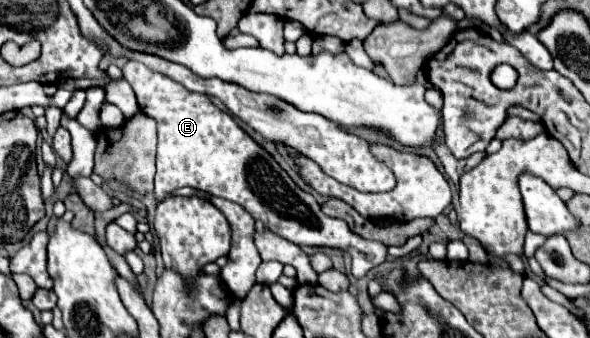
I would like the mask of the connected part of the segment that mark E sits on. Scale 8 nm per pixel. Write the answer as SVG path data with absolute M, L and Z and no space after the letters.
M128 61L122 67L122 73L138 97L140 111L158 123L158 171L154 189L158 201L172 191L190 185L242 205L256 221L262 221L266 229L298 246L336 247L346 251L352 257L351 274L354 277L355 269L361 269L361 264L384 262L387 257L384 243L362 239L352 233L342 219L324 215L318 201L310 193L304 193L274 157L264 151L230 113L218 109L206 95L192 93L170 77L154 73L136 61Z

